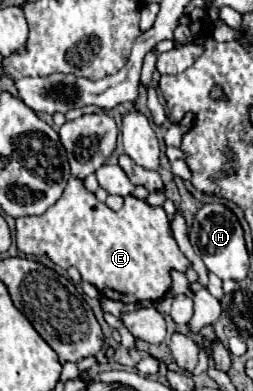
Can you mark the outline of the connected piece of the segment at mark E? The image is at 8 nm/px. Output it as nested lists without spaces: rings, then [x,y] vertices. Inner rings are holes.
[[[75,176],[69,178],[63,196],[41,216],[21,216],[17,218],[17,248],[23,254],[47,256],[61,268],[77,268],[81,278],[93,284],[103,296],[111,300],[121,300],[123,304],[141,302],[141,300],[159,300],[171,286],[171,270],[187,272],[191,262],[179,250],[169,218],[161,206],[151,206],[147,200],[139,200],[135,196],[125,196],[125,204],[121,210],[111,210],[105,202],[99,202],[93,192],[83,186],[83,180]]]

